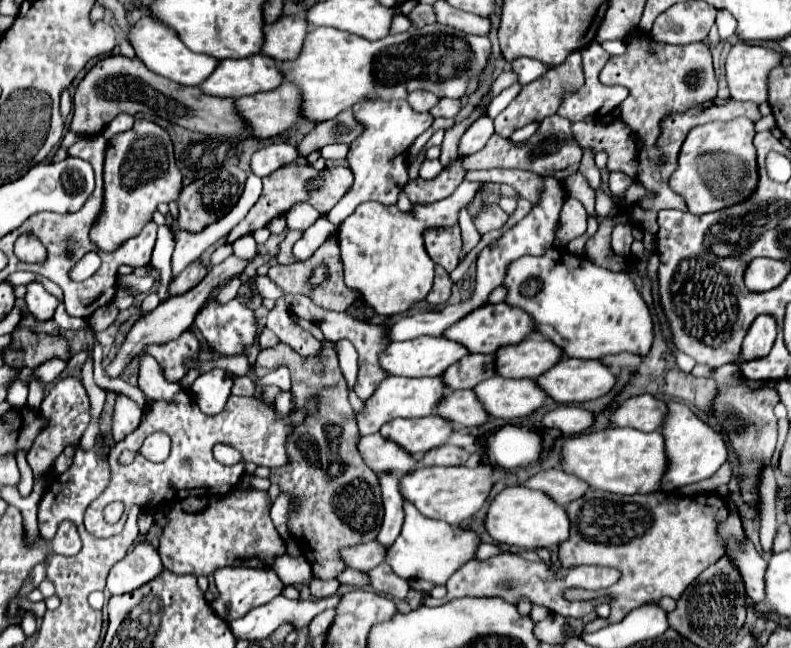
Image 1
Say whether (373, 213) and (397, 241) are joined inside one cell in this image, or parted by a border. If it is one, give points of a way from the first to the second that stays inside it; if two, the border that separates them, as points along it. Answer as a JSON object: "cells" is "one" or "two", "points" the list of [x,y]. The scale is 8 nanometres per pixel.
{"cells":"one","points":[[390,243]]}

